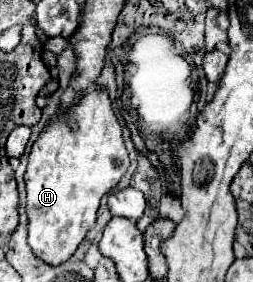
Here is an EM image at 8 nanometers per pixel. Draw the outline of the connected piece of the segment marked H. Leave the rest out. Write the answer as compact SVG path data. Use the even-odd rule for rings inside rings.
M105 90L83 96L83 100L71 108L71 116L75 116L79 124L75 132L63 124L63 116L55 116L55 120L45 126L31 148L25 173L29 246L37 258L51 266L69 260L79 248L81 240L95 224L99 200L117 186L129 166L121 126Z

